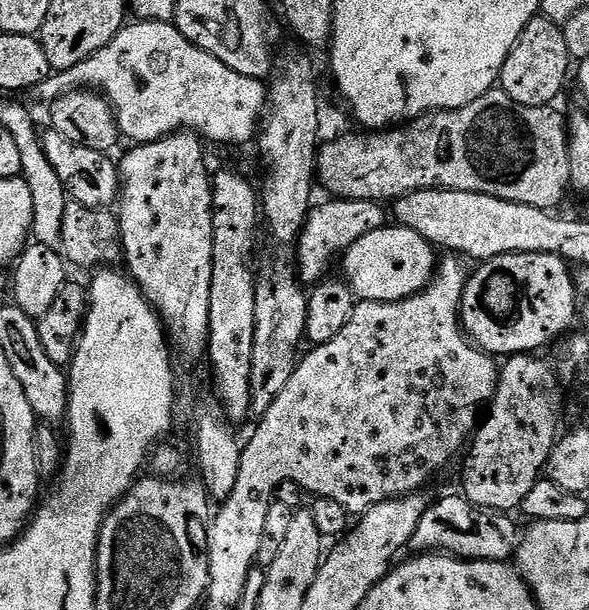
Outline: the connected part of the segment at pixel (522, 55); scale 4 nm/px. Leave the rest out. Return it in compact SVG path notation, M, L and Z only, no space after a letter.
M538 16L529 21L527 28L523 28L515 48L511 48L511 52L501 69L499 86L500 89L507 92L507 96L511 96L511 100L515 100L519 104L548 106L556 103L556 98L560 96L561 89L565 86L565 77L569 74L569 65L571 65L571 59L567 52L567 40L563 40L561 26L552 22L550 18Z

